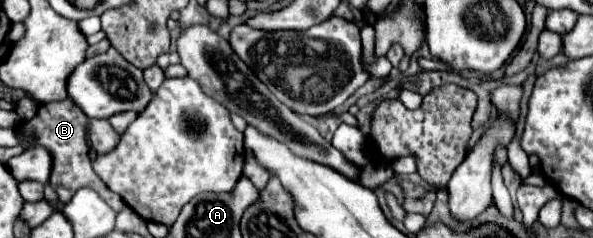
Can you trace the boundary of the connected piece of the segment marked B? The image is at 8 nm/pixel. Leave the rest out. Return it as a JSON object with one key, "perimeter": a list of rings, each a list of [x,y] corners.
{"perimeter":[[[65,99],[65,101],[57,101],[57,103],[45,103],[39,107],[35,119],[23,123],[23,131],[25,133],[33,133],[37,135],[33,145],[41,145],[45,149],[51,151],[53,155],[53,171],[51,171],[51,187],[55,189],[55,193],[59,195],[61,203],[67,203],[73,197],[73,191],[81,189],[81,187],[89,187],[93,191],[97,191],[97,195],[115,211],[121,211],[125,207],[123,199],[113,193],[93,171],[93,167],[89,165],[89,145],[87,145],[87,137],[85,137],[85,129],[87,129],[87,115],[75,105],[75,101]]]}

